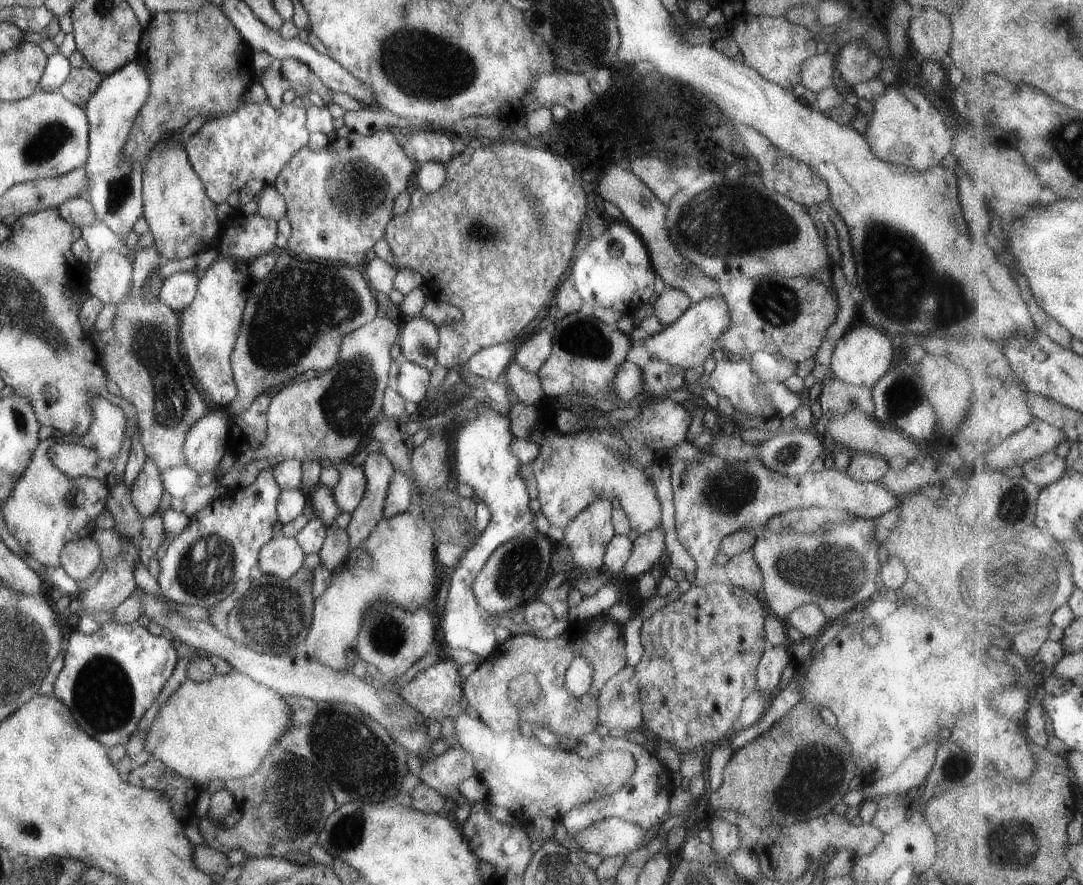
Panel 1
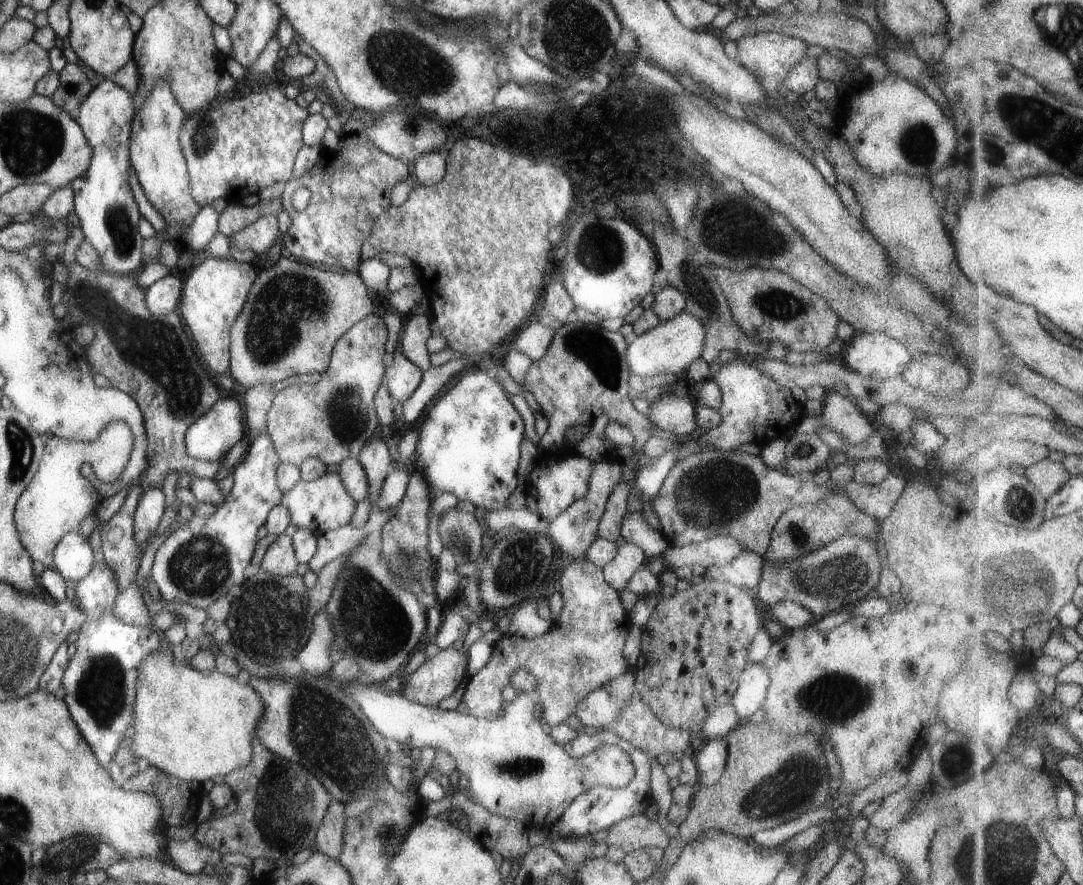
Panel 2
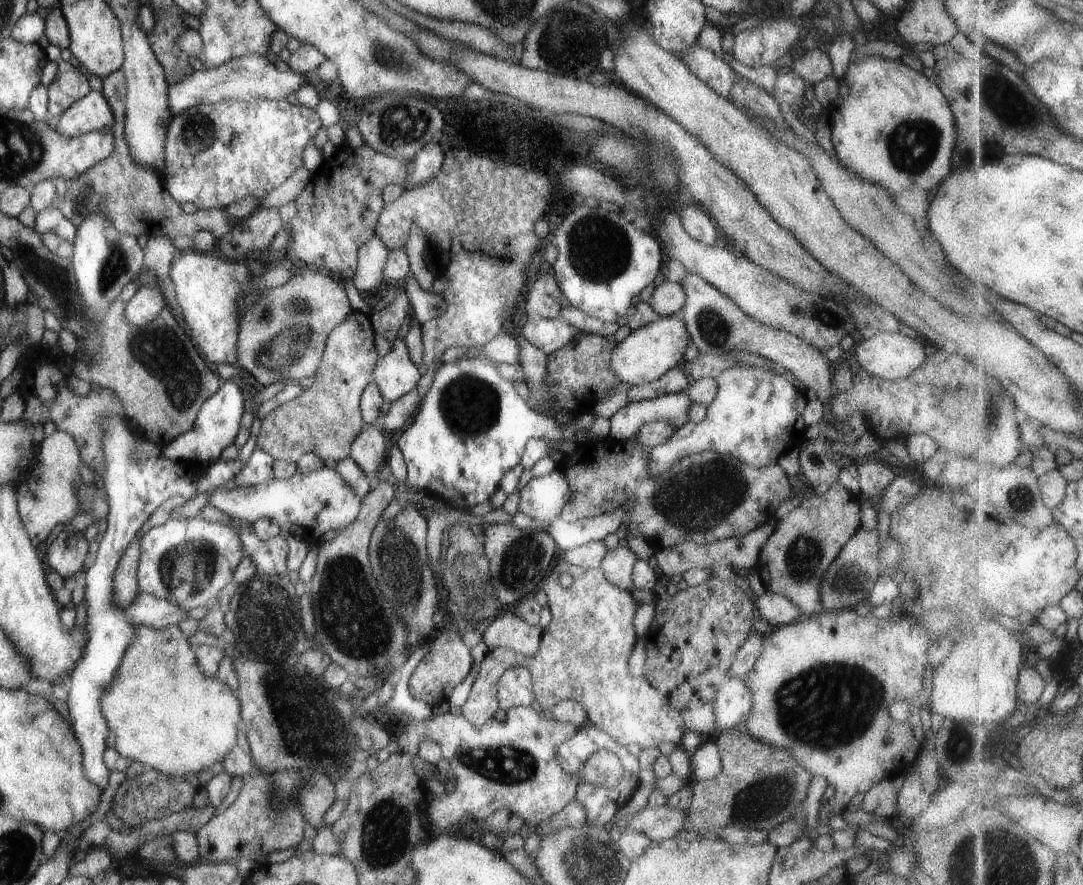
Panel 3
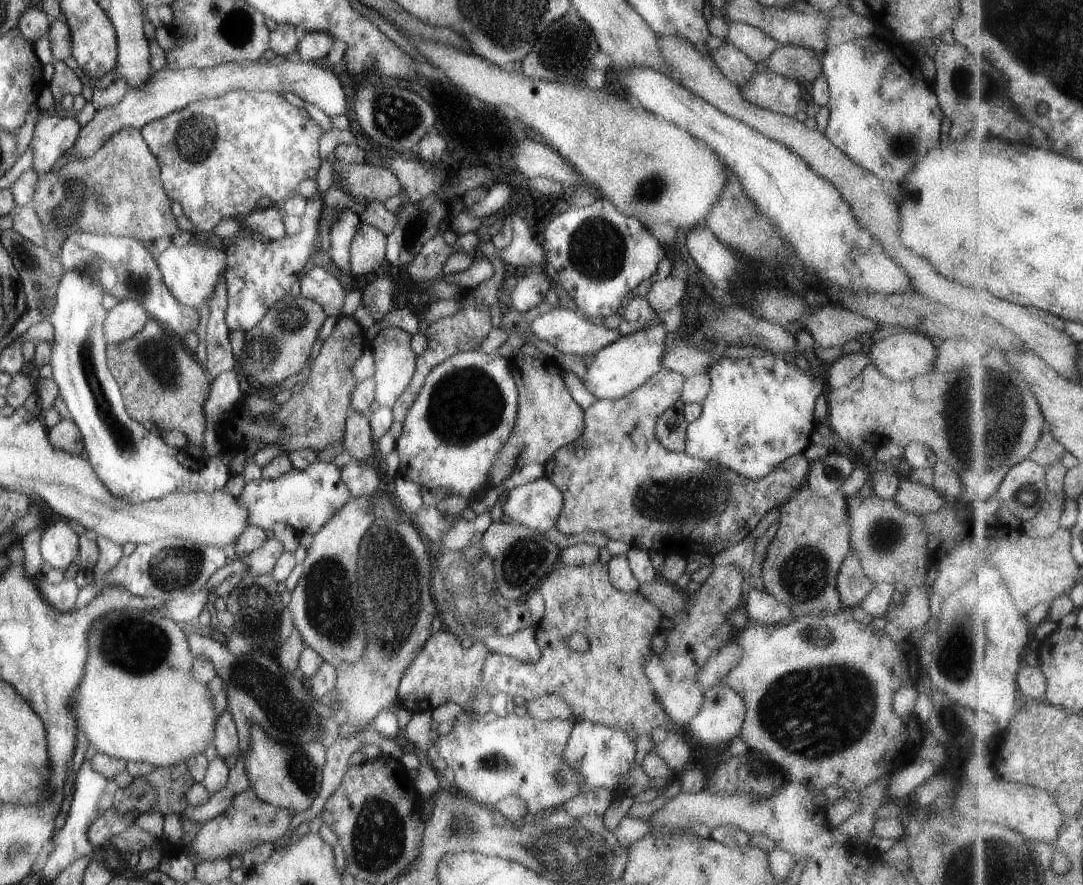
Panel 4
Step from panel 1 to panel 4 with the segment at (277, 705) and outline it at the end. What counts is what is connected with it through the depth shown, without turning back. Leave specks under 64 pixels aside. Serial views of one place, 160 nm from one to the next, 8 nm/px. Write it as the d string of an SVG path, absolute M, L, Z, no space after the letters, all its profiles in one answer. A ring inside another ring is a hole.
M150 605L145 606L141 610L124 608L123 610L111 611L92 625L89 634L87 658L84 664L83 674L75 689L74 696L70 700L69 708L74 714L77 732L83 732L88 744L95 746L97 753L103 753L110 757L123 759L124 761L148 762L154 767L173 767L176 764L185 762L189 756L203 752L205 750L205 744L214 739L214 726L217 716L214 711L212 692L208 688L208 685L193 680L191 676L190 670L195 656L188 649L186 632L183 629L183 625L151 612Z

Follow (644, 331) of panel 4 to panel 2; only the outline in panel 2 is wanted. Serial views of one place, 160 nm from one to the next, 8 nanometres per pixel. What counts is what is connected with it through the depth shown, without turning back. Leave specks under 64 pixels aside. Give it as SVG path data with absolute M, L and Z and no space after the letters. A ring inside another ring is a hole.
M683 309L673 318L660 321L651 330L628 339L624 360L628 372L639 376L682 375L689 364L701 356L705 335L704 324L696 316Z

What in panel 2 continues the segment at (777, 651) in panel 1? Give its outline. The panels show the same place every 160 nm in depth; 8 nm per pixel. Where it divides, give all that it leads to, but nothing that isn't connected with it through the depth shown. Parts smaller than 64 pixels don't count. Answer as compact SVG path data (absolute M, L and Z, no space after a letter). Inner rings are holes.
M762 661L746 666L737 677L737 688L728 702L742 722L761 708L770 678Z

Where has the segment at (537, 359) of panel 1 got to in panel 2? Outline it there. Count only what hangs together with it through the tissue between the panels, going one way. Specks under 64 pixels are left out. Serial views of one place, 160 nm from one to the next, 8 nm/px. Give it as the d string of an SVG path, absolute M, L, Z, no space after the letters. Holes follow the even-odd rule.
M529 318L529 324L523 327L513 340L514 348L521 354L527 355L532 362L541 358L551 342L553 331L539 324L538 318Z

